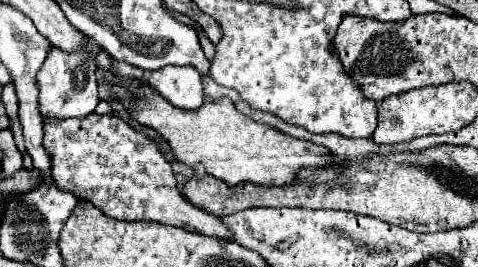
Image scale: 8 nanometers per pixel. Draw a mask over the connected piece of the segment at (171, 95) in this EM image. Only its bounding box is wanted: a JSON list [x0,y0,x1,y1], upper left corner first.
[148,66,202,110]

